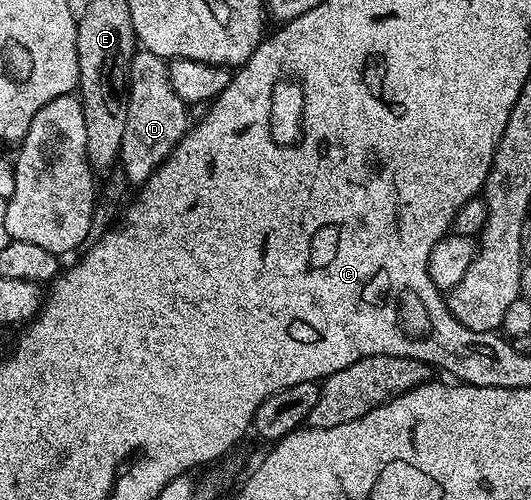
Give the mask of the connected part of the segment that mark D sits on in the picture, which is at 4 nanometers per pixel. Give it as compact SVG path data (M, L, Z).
M139 49L130 62L128 91L127 124L124 129L120 169L122 168L121 173L127 183L141 184L149 180L152 172L156 172L158 165L178 147L185 136L188 129L188 107L180 100L180 96L176 96L176 92L172 92L167 59L147 50Z

